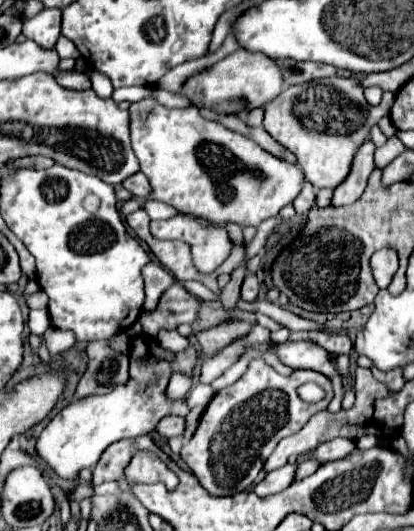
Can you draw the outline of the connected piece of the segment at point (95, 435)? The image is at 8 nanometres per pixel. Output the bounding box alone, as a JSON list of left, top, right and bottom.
[37,337,197,481]

